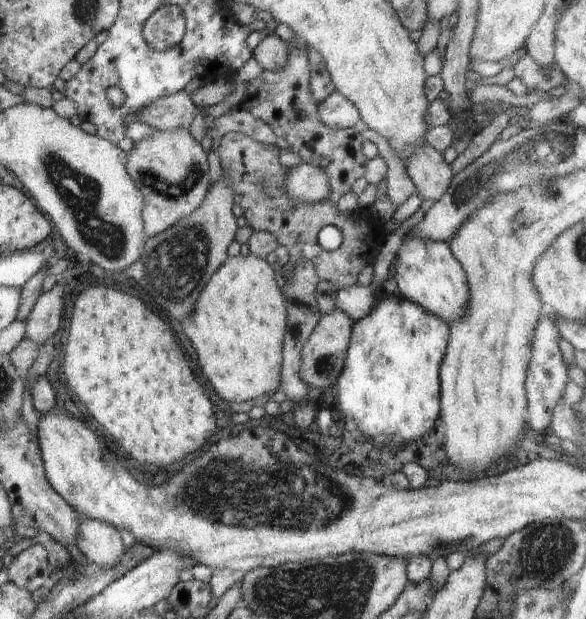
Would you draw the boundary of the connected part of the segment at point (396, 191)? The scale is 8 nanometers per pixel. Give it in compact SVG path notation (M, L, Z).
M359 126L359 129L364 139L376 144L378 155L382 156L387 163L388 171L385 180L388 199L398 207L412 194L419 195L416 186L408 176L404 160L399 158L397 152L391 148L388 140L367 126Z

